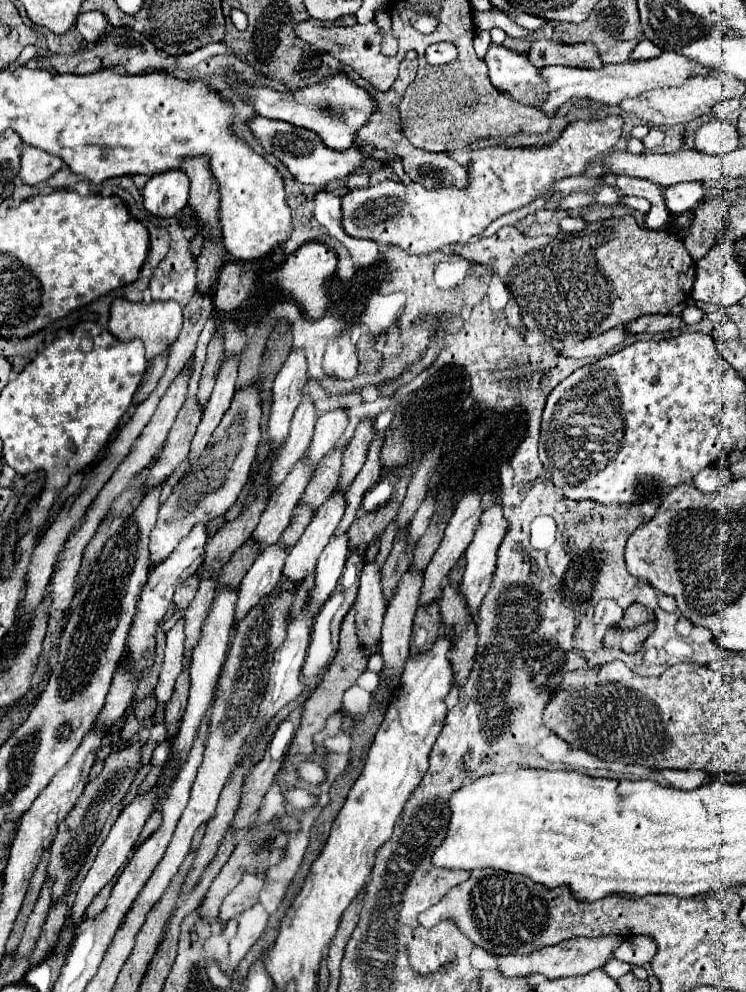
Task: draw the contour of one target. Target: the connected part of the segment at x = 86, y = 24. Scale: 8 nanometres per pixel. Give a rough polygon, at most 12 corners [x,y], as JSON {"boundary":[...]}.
{"boundary":[[82,12],[76,30],[98,40],[110,24],[102,12]]}

